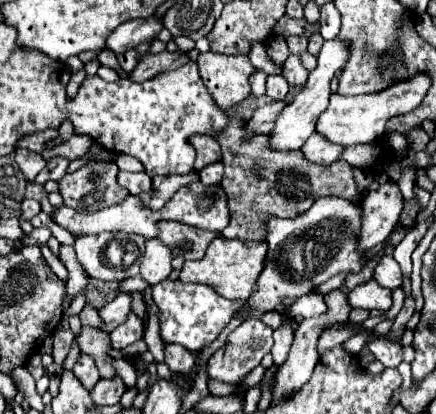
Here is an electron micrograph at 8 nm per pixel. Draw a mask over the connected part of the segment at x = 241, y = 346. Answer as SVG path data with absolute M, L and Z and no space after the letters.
M261 320L243 322L235 332L231 332L227 336L227 344L209 358L209 362L207 362L209 380L221 380L225 384L237 384L239 380L243 380L243 376L247 376L255 366L261 364L261 358L265 354L269 354L271 348L273 348L273 328L263 324Z

